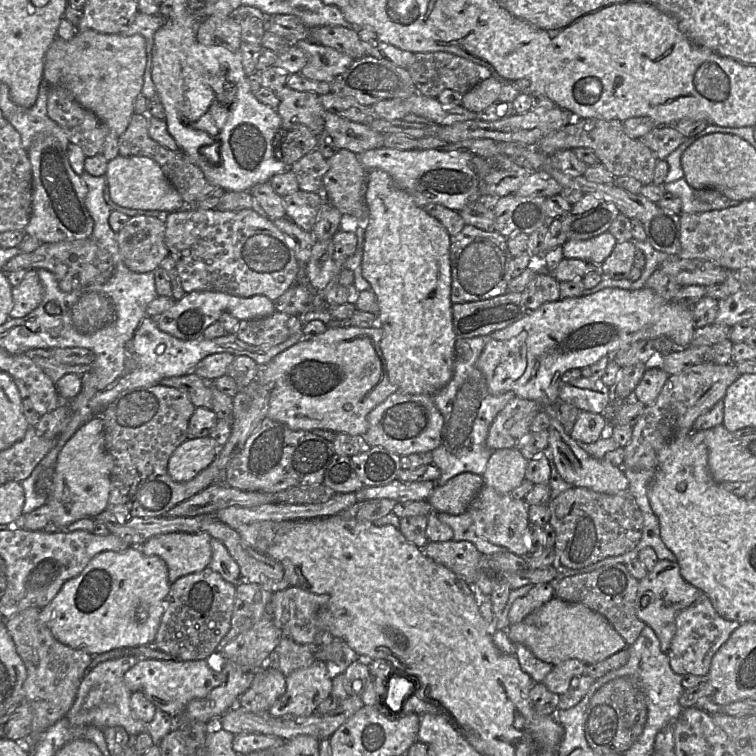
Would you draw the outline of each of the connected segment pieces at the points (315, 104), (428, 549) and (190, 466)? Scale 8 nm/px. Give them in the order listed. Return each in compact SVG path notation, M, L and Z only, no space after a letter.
M286 85L276 95L280 101L276 112L281 118L283 130L301 124L317 137L324 131L326 110L319 101L319 95L310 91L296 91Z
M429 541L424 548L424 554L435 562L449 568L462 577L469 585L477 578L478 563L482 554L470 541Z
M210 436L187 439L171 455L169 475L177 482L192 480L213 462L219 448Z

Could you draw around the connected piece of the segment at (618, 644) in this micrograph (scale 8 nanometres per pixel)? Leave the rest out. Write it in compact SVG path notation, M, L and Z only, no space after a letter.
M556 596L535 609L521 622L511 624L507 635L513 643L525 645L538 659L557 665L569 659L577 659L585 664L594 664L626 648L628 644L614 629L610 622L600 613L582 603L567 602Z

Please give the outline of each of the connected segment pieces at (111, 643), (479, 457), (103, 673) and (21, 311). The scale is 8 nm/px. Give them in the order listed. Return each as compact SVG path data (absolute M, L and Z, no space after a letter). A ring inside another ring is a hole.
M130 546L124 551L105 551L96 555L77 577L63 585L49 605L41 609L39 619L59 642L92 656L119 648L153 645L170 586L167 565L159 556L144 555L140 546Z
M489 335L457 338L453 376L433 396L436 407L444 417L441 444L432 451L432 463L440 470L437 485L443 485L464 472L481 476L484 474L489 458L494 452L486 444L489 428L496 415L515 397L511 391L501 395L491 394L483 373L477 368L477 360L488 340Z
M123 656L116 659L110 659L99 663L93 669L88 671L82 679L75 701L66 715L70 724L73 726L92 725L100 729L114 726L123 727L130 737L136 737L146 731L146 723L137 719L132 713L130 707L131 692L124 682L124 674L138 662L135 656ZM98 686L103 690L103 702L90 710L82 708L85 698L91 688Z
M28 270L24 280L12 288L13 308L9 314L12 319L23 318L38 308L44 297L44 288L37 270Z

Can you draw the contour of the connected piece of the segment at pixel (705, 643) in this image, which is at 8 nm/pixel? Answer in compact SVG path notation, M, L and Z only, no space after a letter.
M701 592L695 602L676 616L676 630L667 652L672 670L682 676L693 674L706 677L713 656L739 626L740 623L737 621L722 618L714 609L707 594Z

